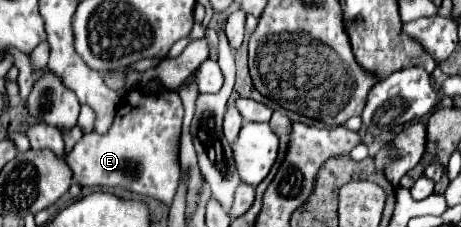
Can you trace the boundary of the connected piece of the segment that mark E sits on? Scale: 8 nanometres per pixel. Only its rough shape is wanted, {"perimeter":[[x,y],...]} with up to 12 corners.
{"perimeter":[[177,92],[121,100],[107,134],[65,160],[81,186],[171,208],[181,180]]}

